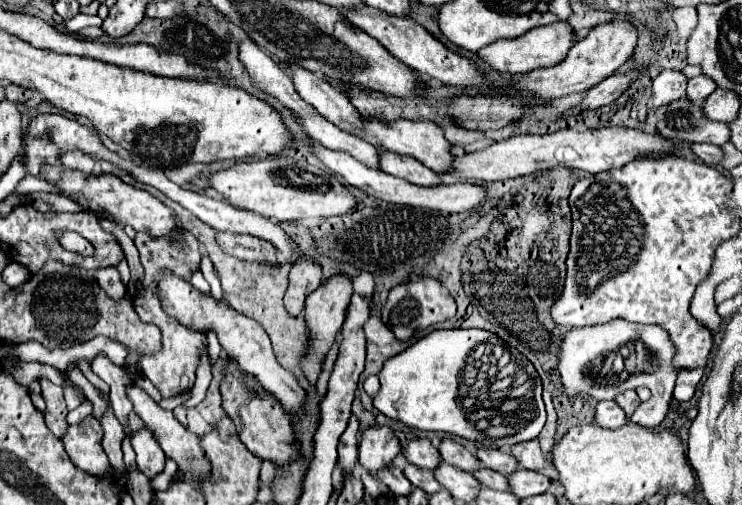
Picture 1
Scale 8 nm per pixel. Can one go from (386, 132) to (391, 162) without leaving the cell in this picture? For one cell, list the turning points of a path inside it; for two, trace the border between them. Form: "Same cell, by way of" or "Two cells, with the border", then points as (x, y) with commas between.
Two cells, with the border (380, 150), (392, 151), (399, 155), (418, 159), (421, 163), (424, 163), (427, 167), (430, 167), (433, 171), (440, 173), (444, 177)

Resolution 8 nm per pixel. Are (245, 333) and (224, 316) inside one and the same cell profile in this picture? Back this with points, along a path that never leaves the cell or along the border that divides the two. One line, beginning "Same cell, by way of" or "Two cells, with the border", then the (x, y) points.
Same cell, by way of (238, 319)

